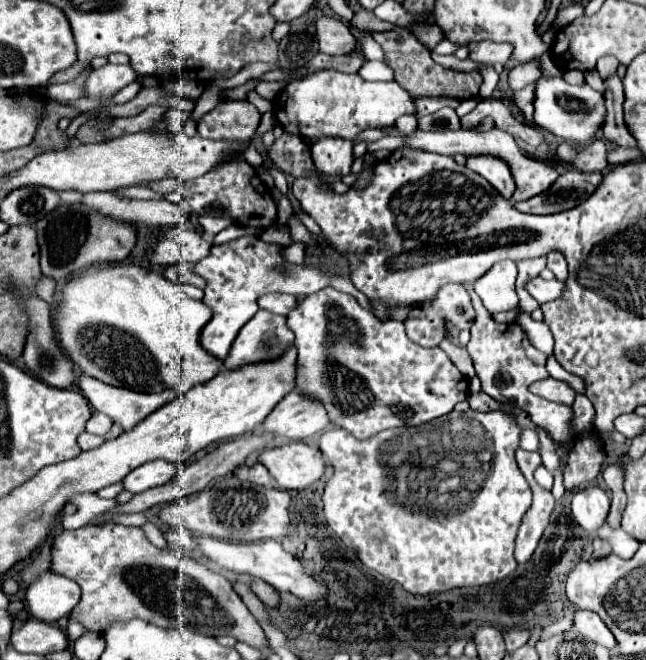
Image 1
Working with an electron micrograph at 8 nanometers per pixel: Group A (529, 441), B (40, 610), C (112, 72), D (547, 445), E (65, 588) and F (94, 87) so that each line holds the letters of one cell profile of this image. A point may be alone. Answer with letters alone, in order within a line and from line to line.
A
B E
C F
D

